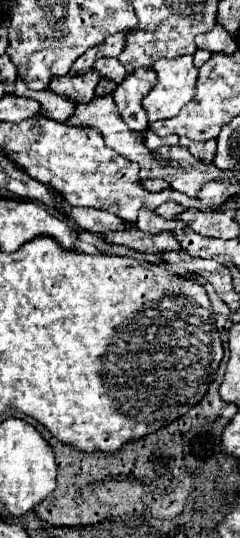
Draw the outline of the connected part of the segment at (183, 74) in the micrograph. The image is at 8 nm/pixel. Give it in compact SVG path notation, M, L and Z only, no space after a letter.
M181 56L181 58L173 58L173 60L157 60L151 66L157 74L157 84L153 86L153 90L143 98L143 110L147 112L149 122L155 120L165 120L165 118L173 118L179 114L179 110L191 100L193 92L195 92L195 80L197 80L197 68L193 66L193 56Z

